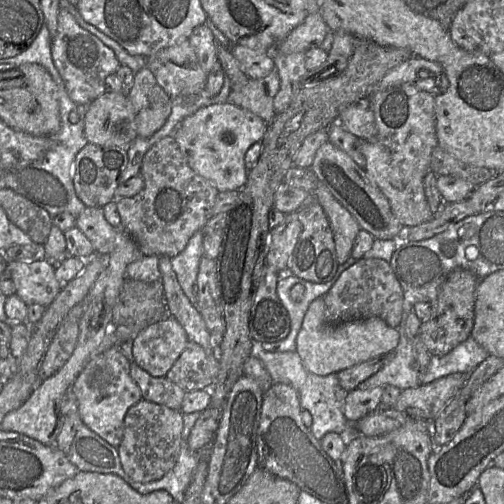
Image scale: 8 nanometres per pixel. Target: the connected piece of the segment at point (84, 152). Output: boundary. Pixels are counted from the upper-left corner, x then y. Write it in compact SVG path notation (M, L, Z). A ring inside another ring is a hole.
M88 142L77 154L74 162L73 183L77 196L86 207L103 207L115 200L119 177L128 164L128 148L102 147Z

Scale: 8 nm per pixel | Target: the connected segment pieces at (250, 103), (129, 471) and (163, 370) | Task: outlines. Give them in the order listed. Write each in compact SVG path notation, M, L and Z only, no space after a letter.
M275 66L266 77L249 79L240 90L230 91L228 102L252 112L269 124L276 115L274 97L279 87L280 77Z
M143 399L130 407L124 418L123 438L117 447L125 473L137 482L162 478L177 462L183 425L180 410Z
M167 315L151 323L132 340L133 361L154 377L164 377L185 349L189 338L183 326Z

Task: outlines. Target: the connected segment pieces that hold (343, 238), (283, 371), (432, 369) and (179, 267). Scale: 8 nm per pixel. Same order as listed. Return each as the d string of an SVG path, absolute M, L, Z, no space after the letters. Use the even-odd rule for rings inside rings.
M318 182L313 194L329 219L335 240L337 260L339 264L342 264L351 257L354 241L361 227L322 182Z
M257 346L255 355L264 364L273 382L288 384L298 392L302 409L308 410L312 415L312 425L309 429L316 439L321 440L328 432L335 432L347 438L356 435L350 432L350 425L355 423L350 423L344 414L347 391L339 385L337 374L321 376L312 373L296 351L269 352Z
M470 336L448 354L431 356L425 373L421 373L421 383L429 384L455 373L469 375L489 356L489 353Z
M203 231L196 232L184 250L171 258L172 268L182 291L196 308L198 304L197 275L203 256L203 239Z

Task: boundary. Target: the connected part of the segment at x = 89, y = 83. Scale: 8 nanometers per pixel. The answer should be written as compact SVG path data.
M64 7L59 10L58 27L56 35L52 39L51 53L69 98L80 105L90 104L105 93L106 77L115 74L121 65L115 53L99 38L83 29L75 17Z

